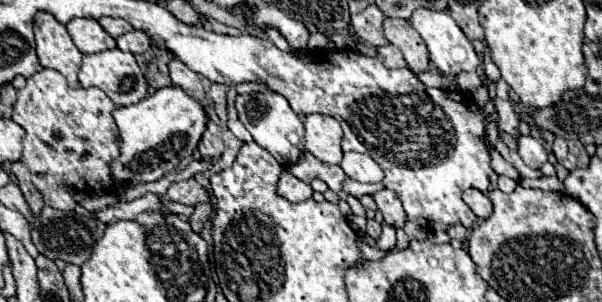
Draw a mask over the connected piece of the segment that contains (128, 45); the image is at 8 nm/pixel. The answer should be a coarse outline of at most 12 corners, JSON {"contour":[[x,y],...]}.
{"contour":[[143,31],[116,39],[123,52],[145,53],[151,45]]}

